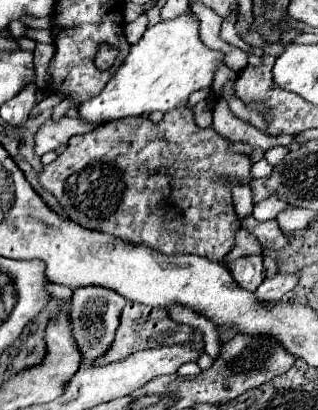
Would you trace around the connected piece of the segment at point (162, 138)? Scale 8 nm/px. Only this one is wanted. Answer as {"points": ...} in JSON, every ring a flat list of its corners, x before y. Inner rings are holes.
{"points":[[183,105,183,109,171,109,159,123,153,123,149,117,127,117,123,121,105,123,91,133,71,137,67,149,53,163,43,167,39,183,45,191,57,197,67,217,81,227,109,233,129,243,147,245,167,255,195,253,223,263,223,257,231,251,235,233,241,225,235,215,229,187,215,183,215,179,235,177,249,183,253,165,247,161,247,155,231,151,229,145,229,139,219,135,213,127,199,129,195,125,193,107],[117,171,121,171,125,189,119,189]]}

